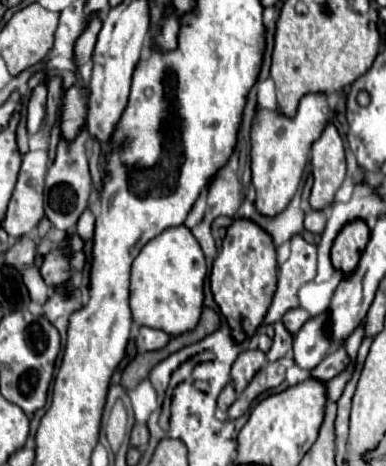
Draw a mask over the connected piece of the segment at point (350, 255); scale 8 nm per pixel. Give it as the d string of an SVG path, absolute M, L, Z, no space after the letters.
M364 220L348 222L334 240L332 246L332 264L334 268L342 270L344 276L352 274L356 268L366 244L370 240L370 230Z

